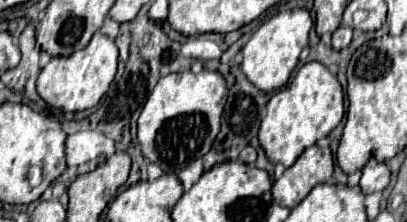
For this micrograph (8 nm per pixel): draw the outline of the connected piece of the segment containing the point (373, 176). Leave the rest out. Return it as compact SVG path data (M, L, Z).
M370 158L362 168L362 178L360 178L362 192L364 194L382 192L388 184L390 184L390 168L386 166L386 162L378 162L376 158Z

